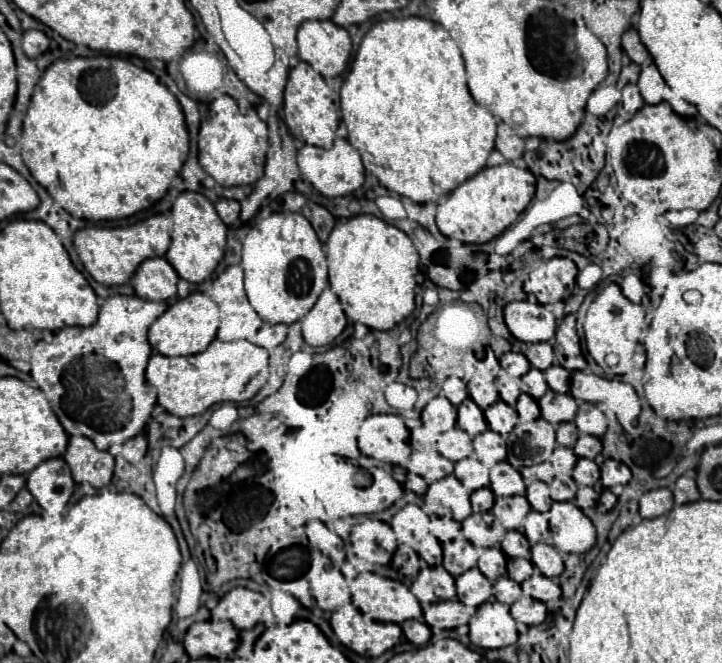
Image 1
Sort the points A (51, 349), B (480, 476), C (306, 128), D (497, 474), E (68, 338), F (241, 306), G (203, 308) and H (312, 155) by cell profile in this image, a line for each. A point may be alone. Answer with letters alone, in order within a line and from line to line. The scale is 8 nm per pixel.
A E
B
C
D
F
G
H

